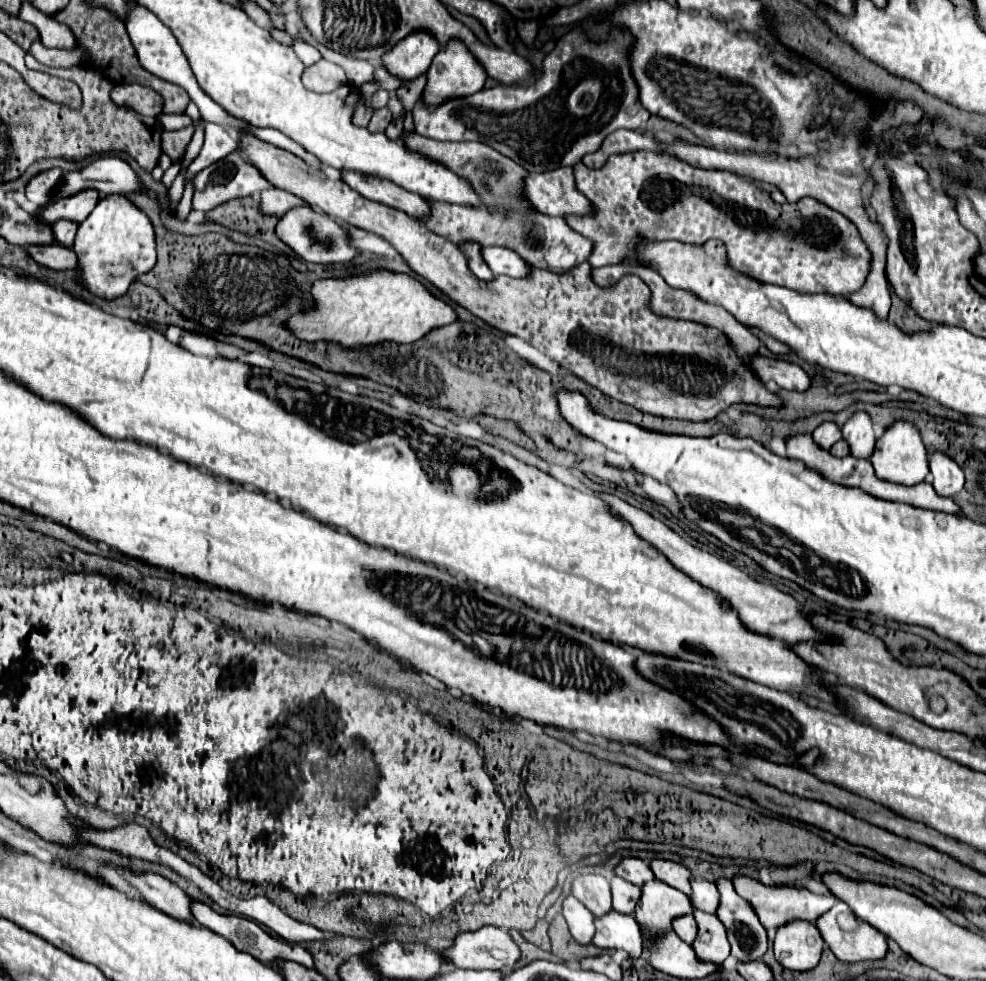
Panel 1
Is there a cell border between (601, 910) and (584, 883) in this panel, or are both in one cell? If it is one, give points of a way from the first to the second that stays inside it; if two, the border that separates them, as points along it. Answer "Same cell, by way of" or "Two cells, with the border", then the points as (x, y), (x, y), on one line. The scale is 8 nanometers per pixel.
Same cell, by way of (604, 905)

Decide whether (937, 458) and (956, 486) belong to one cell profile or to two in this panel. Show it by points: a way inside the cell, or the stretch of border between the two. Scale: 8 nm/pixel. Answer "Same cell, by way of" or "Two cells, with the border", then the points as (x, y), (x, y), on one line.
Same cell, by way of (954, 469), (959, 480)

